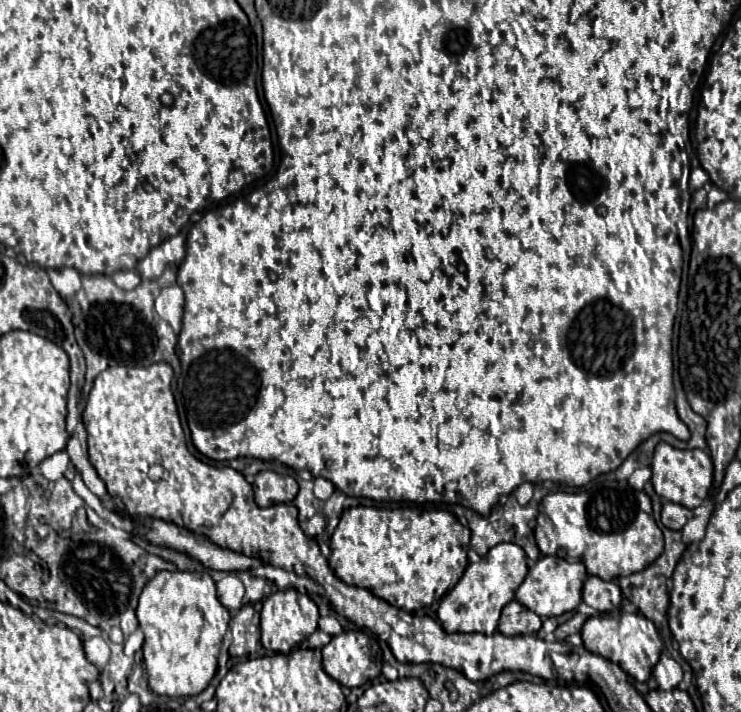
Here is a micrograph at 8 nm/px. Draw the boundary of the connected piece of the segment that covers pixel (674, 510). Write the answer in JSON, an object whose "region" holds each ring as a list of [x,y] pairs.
{"region":[[[667,502],[661,510],[661,522],[669,530],[681,530],[691,518],[693,518],[693,510],[679,506],[679,504],[673,504],[673,502]]]}

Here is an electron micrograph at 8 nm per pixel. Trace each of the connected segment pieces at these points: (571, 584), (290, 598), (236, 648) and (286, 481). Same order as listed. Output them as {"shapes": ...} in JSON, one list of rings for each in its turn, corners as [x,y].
{"shapes":[[[[543,556],[529,570],[529,574],[523,580],[523,584],[519,586],[515,598],[539,616],[561,616],[563,612],[571,612],[581,604],[581,600],[583,600],[581,590],[583,590],[585,578],[587,578],[587,570],[581,562],[567,562],[561,558]]],[[[295,588],[277,590],[265,598],[261,610],[261,644],[265,650],[287,654],[315,630],[317,618],[301,612]]],[[[245,604],[229,622],[233,632],[233,644],[229,648],[231,656],[255,654],[259,648],[259,616],[251,604]]],[[[259,472],[255,476],[255,502],[261,508],[273,504],[289,504],[299,492],[299,484],[291,476],[281,476],[277,472]]]]}

